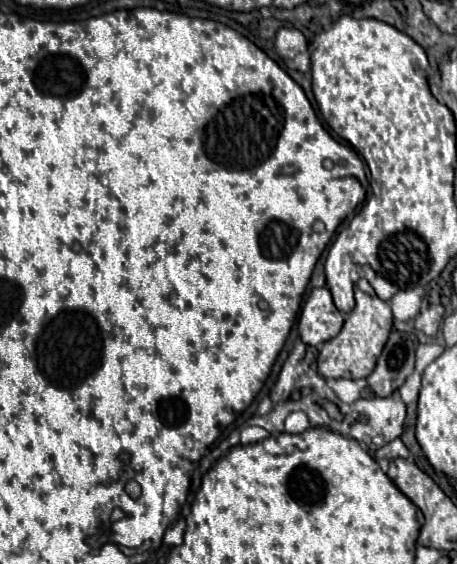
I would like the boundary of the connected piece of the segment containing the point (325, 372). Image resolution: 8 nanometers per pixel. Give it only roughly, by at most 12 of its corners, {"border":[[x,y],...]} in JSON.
{"border":[[366,279],[356,307],[324,343],[324,379],[368,377],[392,331],[392,311]]}

